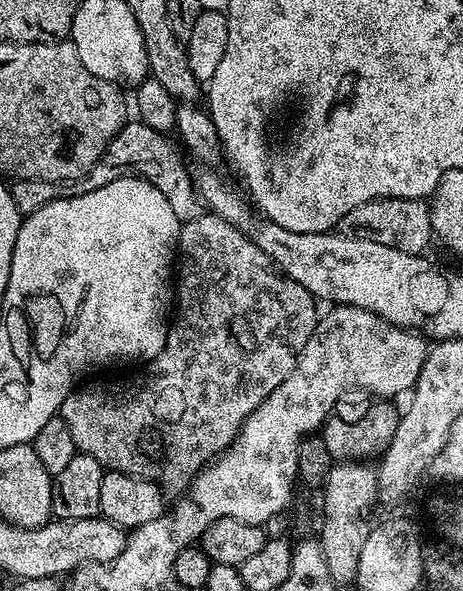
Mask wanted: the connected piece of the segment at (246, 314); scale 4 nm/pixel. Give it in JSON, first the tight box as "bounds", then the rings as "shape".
{"bounds":[59,213,318,493],"shape":[[[204,213],[201,219],[193,221],[189,231],[187,228],[181,234],[178,255],[179,258],[182,257],[188,262],[189,269],[196,275],[184,275],[180,279],[180,287],[178,283],[178,290],[174,295],[176,306],[174,318],[171,320],[162,353],[158,353],[158,357],[143,369],[137,370],[140,372],[133,379],[116,379],[113,383],[85,382],[77,386],[76,390],[66,397],[66,401],[62,401],[59,413],[59,418],[64,419],[70,429],[70,437],[74,437],[74,445],[79,454],[94,457],[107,470],[137,475],[140,479],[148,479],[151,483],[157,483],[161,491],[165,493],[187,491],[193,477],[236,440],[241,425],[250,417],[250,413],[254,413],[254,409],[260,402],[271,391],[278,389],[278,385],[282,385],[284,378],[292,372],[296,364],[296,356],[312,335],[318,318],[318,310],[316,311],[318,303],[312,298],[311,293],[302,289],[302,285],[298,285],[293,279],[288,278],[270,257],[266,257],[266,253],[262,253],[262,249],[258,249],[258,245],[254,245],[242,233],[238,233],[238,229],[234,229],[226,221],[215,218],[211,214]]]}

